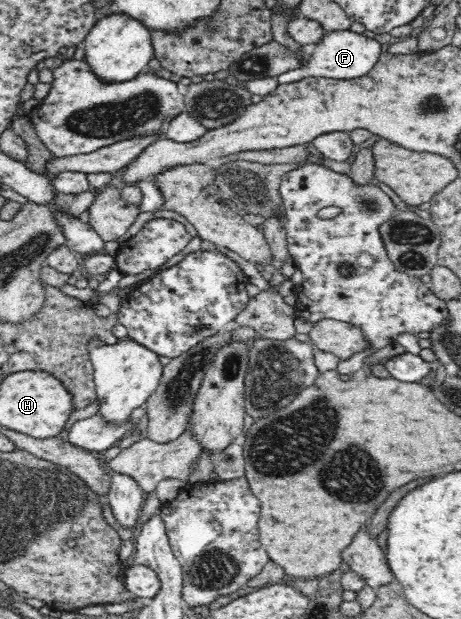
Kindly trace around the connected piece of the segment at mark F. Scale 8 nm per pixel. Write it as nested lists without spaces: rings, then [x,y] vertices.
[[[351,30],[325,32],[325,35],[315,44],[314,51],[306,66],[282,73],[276,77],[276,80],[280,84],[293,83],[304,77],[351,80],[367,75],[375,63],[379,61],[379,55],[381,55],[381,43],[374,38]]]

